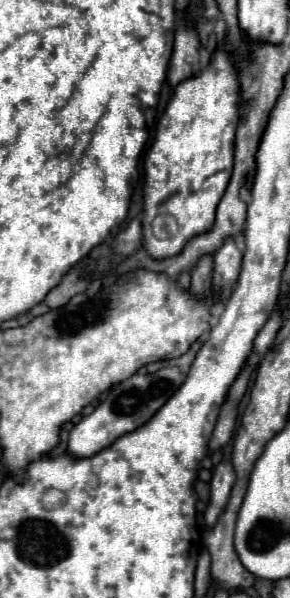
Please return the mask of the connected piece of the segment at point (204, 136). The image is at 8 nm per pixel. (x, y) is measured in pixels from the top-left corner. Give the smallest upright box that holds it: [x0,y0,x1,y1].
[141,50,239,260]

